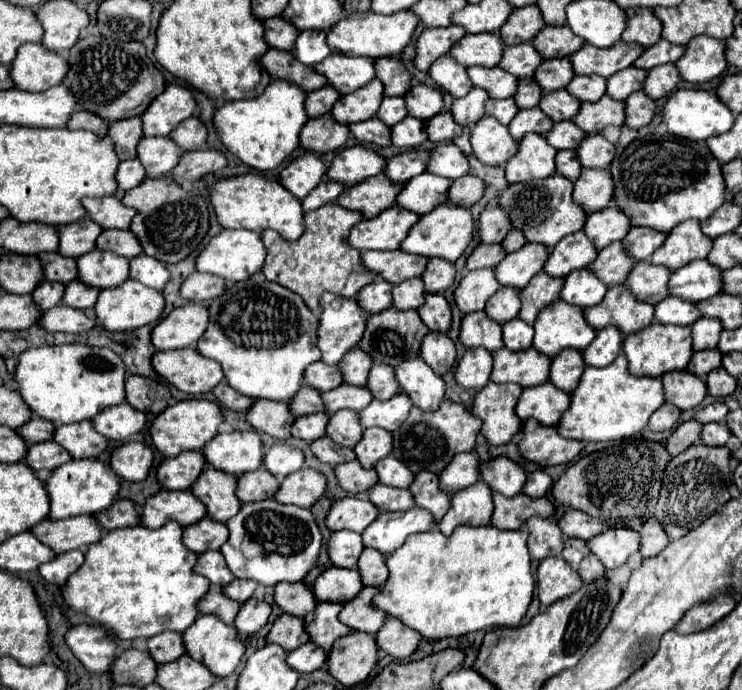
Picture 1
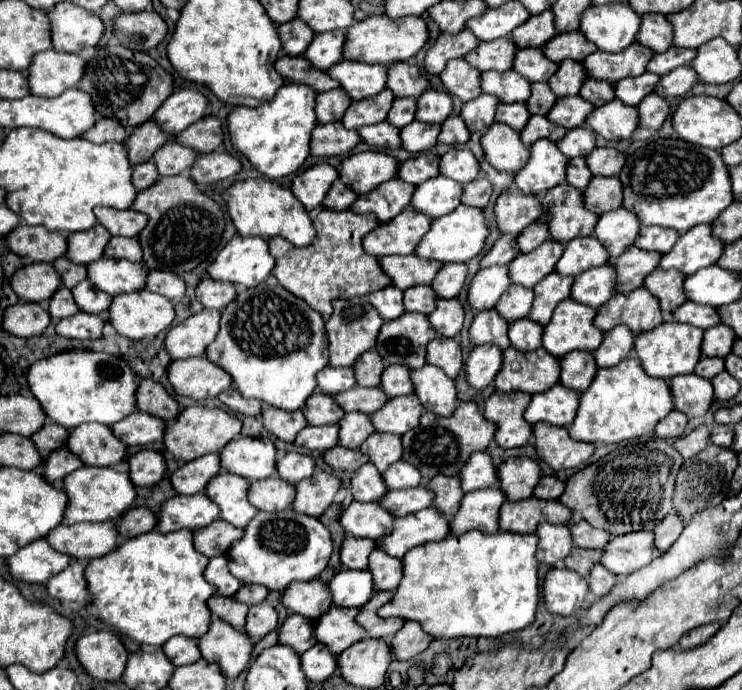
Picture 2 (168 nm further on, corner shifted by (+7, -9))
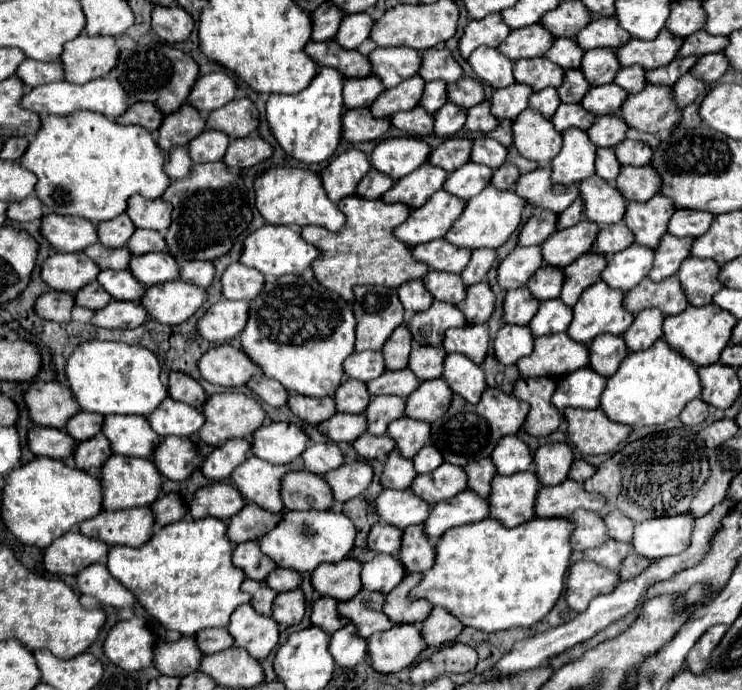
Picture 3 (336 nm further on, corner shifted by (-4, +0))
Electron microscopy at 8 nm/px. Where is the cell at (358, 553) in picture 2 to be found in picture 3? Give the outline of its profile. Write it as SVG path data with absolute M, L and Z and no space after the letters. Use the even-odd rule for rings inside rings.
M376 523L372 525L368 533L368 549L374 553L396 555L396 549L400 549L400 533L402 529L396 529L384 523Z

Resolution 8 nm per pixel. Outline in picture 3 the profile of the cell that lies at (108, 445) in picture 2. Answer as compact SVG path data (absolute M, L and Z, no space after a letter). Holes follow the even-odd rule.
M108 415L104 417L102 433L108 437L112 453L126 457L150 457L160 441L146 417Z

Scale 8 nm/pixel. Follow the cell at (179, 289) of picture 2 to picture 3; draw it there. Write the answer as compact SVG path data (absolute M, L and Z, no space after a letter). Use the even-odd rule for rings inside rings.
M184 261L180 267L180 279L198 287L208 287L214 277L214 265L210 261Z

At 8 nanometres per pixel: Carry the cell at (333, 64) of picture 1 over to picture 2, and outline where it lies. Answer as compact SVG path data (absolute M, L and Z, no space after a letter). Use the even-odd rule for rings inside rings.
M341 60L329 70L329 74L341 82L353 100L375 96L387 88L387 66Z

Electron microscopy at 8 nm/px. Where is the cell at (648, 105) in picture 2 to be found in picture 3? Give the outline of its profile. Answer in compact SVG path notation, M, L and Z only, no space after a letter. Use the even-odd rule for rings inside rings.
M682 75L680 81L674 83L672 87L672 95L674 95L674 103L684 109L686 105L690 105L698 95L704 93L704 83L692 75Z

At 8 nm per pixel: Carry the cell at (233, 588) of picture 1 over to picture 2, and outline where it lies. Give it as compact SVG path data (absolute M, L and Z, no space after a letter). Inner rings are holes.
M245 584L245 586L235 594L235 598L237 598L239 602L247 604L247 606L253 606L253 604L261 604L261 602L267 598L267 594L269 594L269 588L265 588L265 586L249 586L249 584Z

